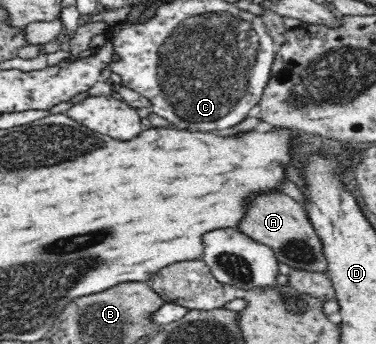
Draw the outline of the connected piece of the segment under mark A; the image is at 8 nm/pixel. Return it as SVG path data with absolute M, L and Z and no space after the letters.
M265 191L255 193L245 207L243 221L239 221L239 231L247 236L269 246L281 263L286 263L292 270L326 271L326 259L322 252L322 245L307 222L306 211L301 203L291 199L281 191Z

